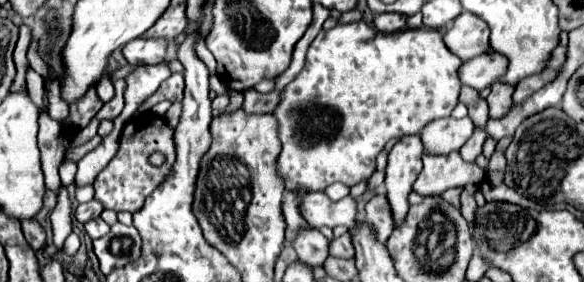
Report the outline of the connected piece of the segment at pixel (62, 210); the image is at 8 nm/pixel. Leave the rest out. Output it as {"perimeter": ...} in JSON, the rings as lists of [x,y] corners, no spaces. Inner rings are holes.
{"perimeter":[[[61,186],[59,192],[57,192],[57,206],[55,206],[55,210],[51,212],[55,246],[63,246],[65,238],[71,234],[71,230],[73,230],[71,218],[73,218],[73,214],[71,214],[71,198],[69,198],[67,188]]]}

